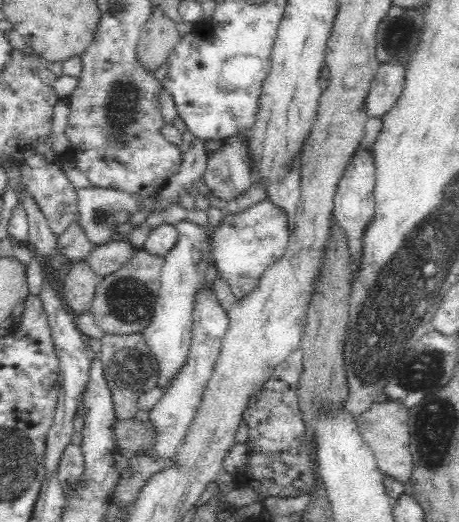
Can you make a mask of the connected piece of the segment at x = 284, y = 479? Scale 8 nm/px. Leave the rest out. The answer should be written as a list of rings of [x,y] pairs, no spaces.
[[[297,348],[279,364],[244,413],[245,423],[249,425],[247,467],[243,474],[233,478],[239,490],[251,488],[255,492],[253,503],[261,504],[270,497],[299,497],[307,494],[313,485],[313,467],[311,458],[306,455],[304,438],[306,425],[301,419],[298,400],[303,356],[303,350]]]

